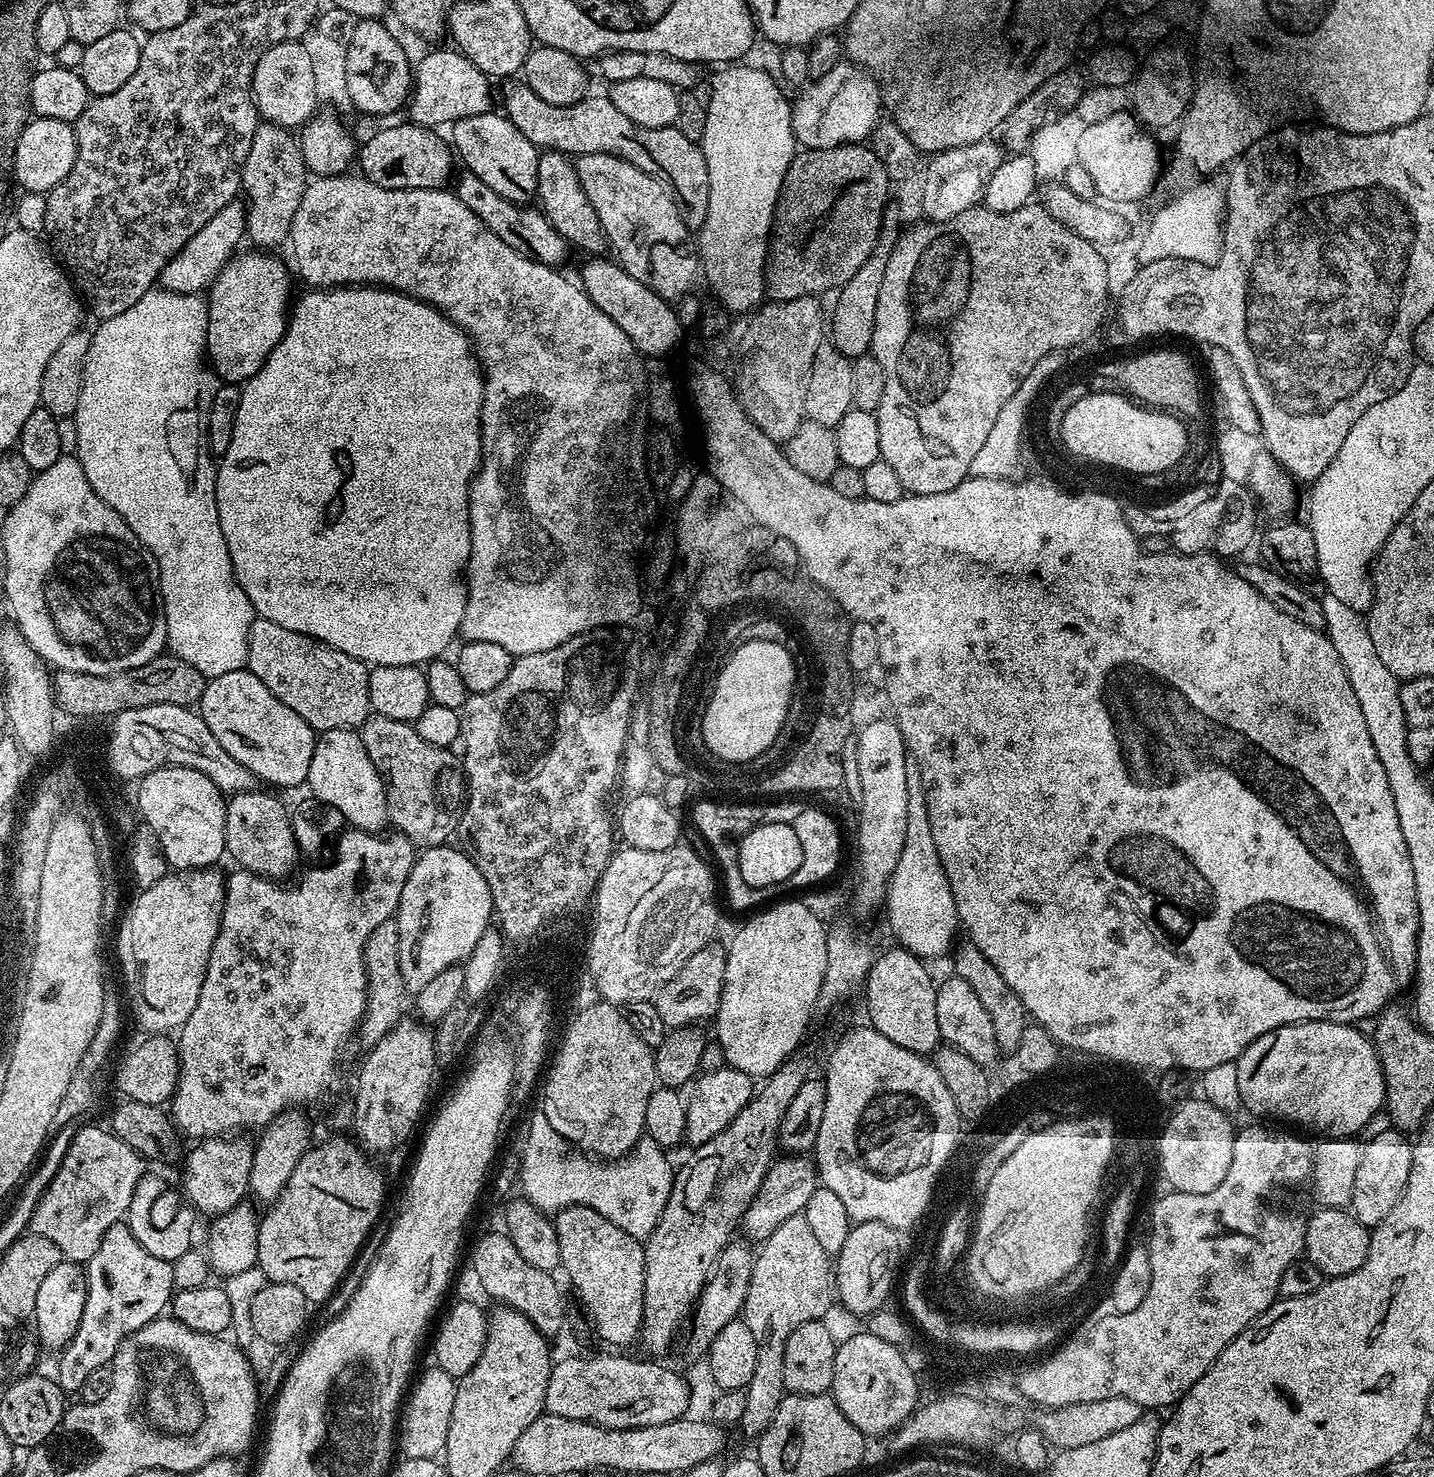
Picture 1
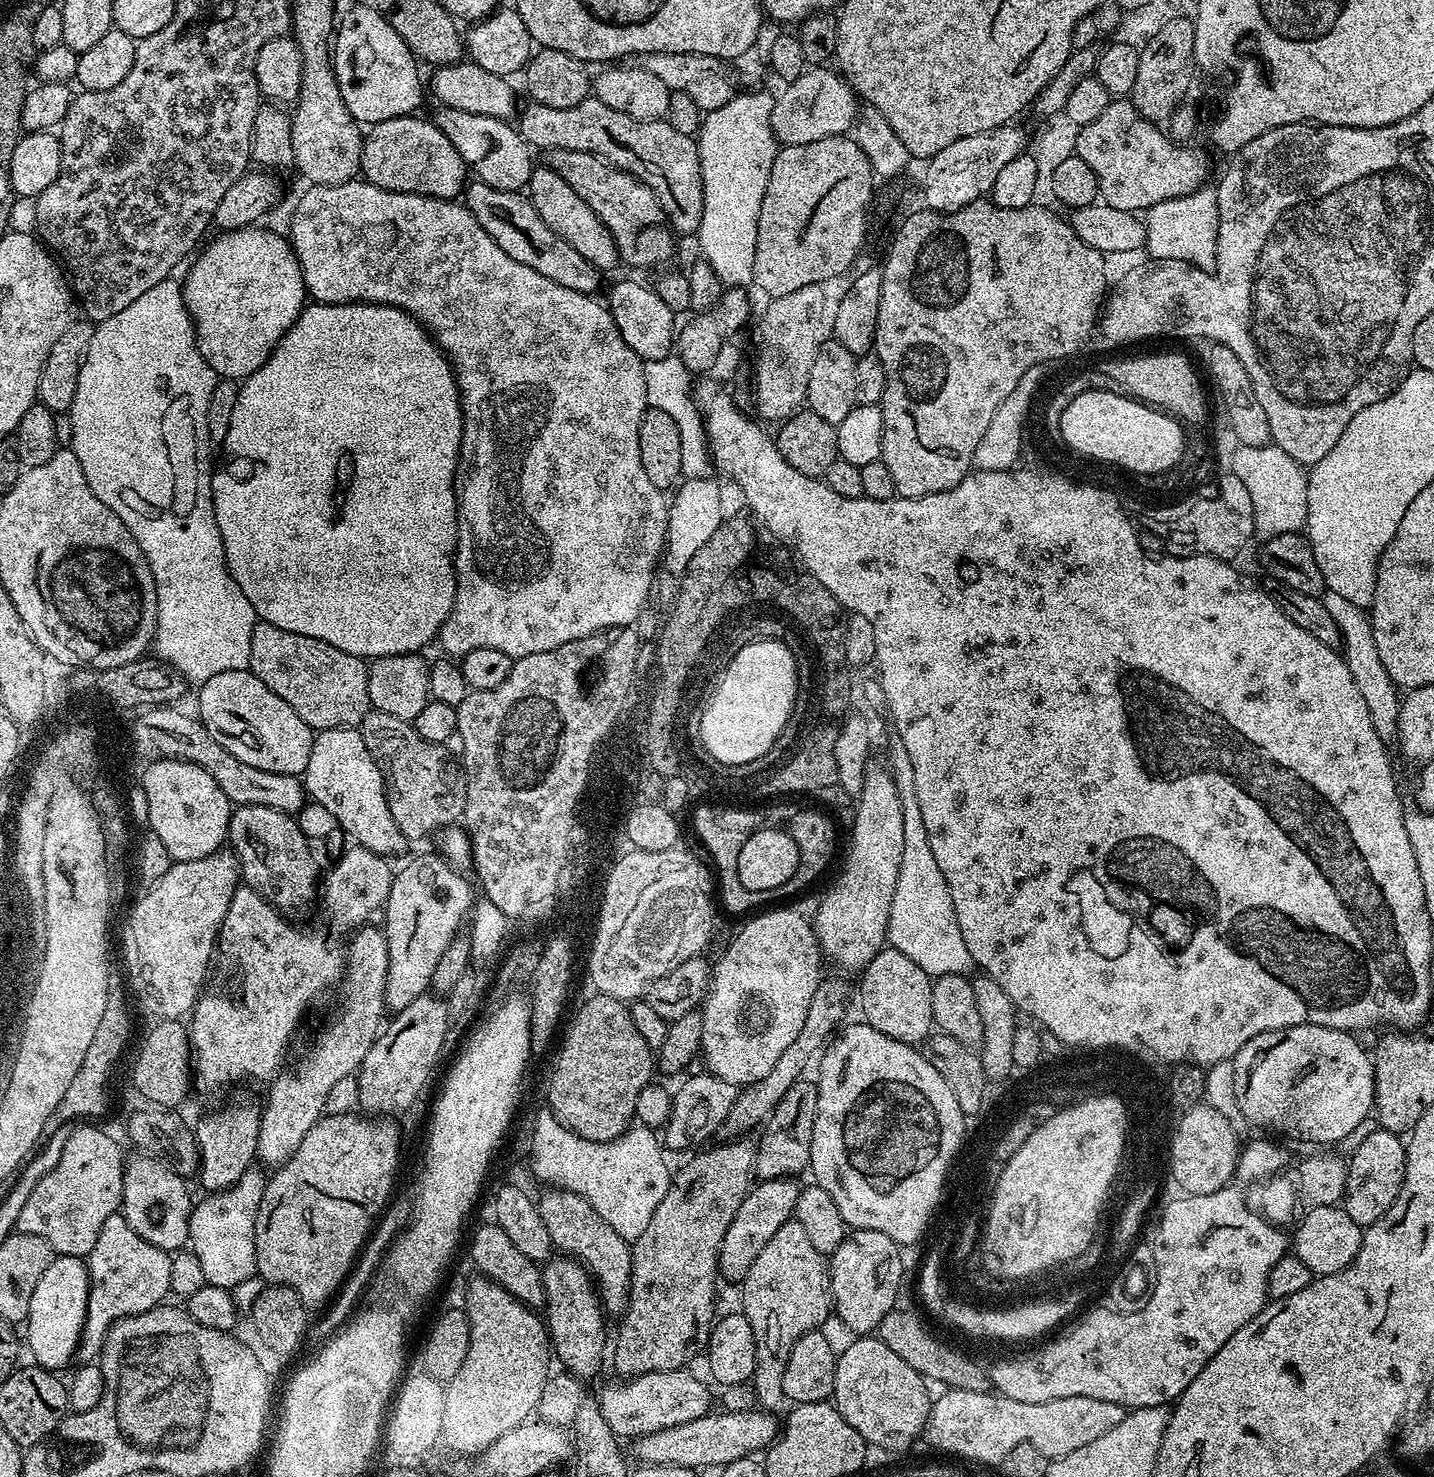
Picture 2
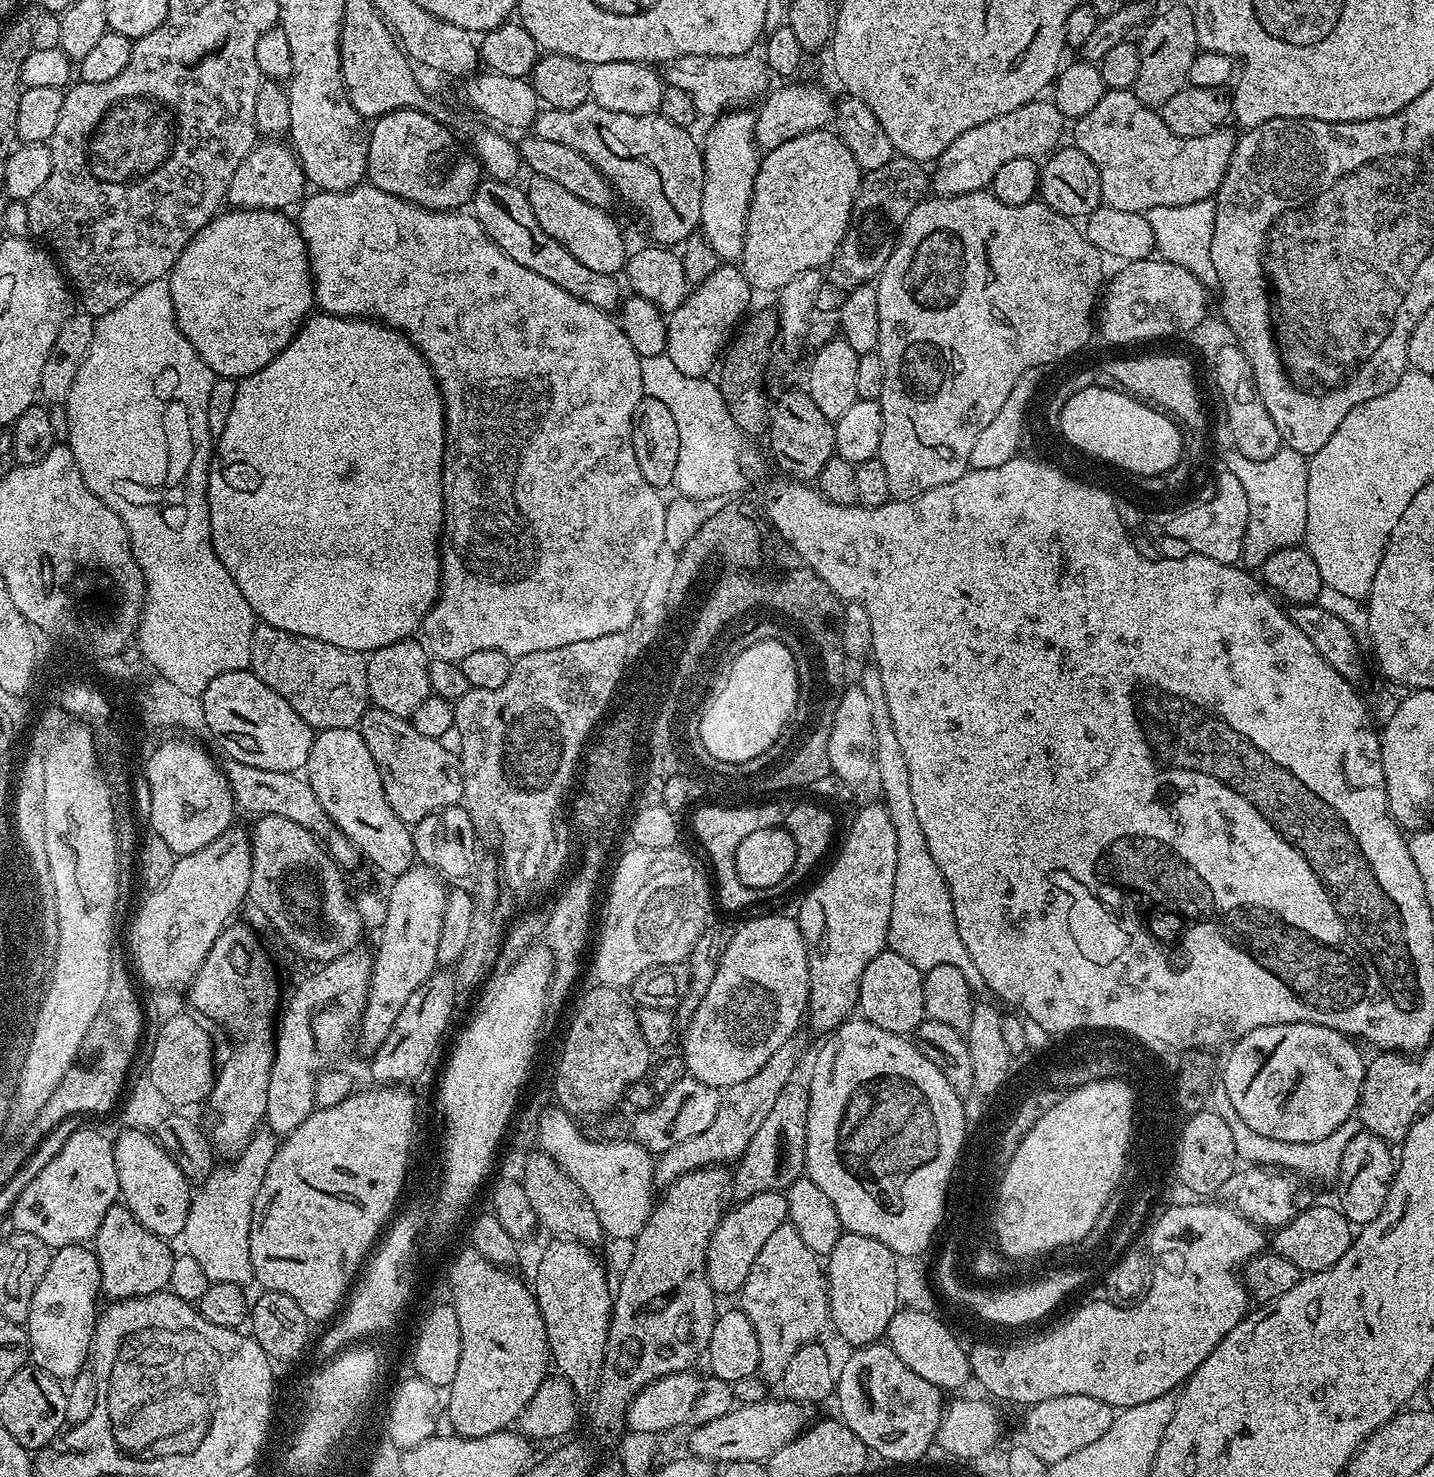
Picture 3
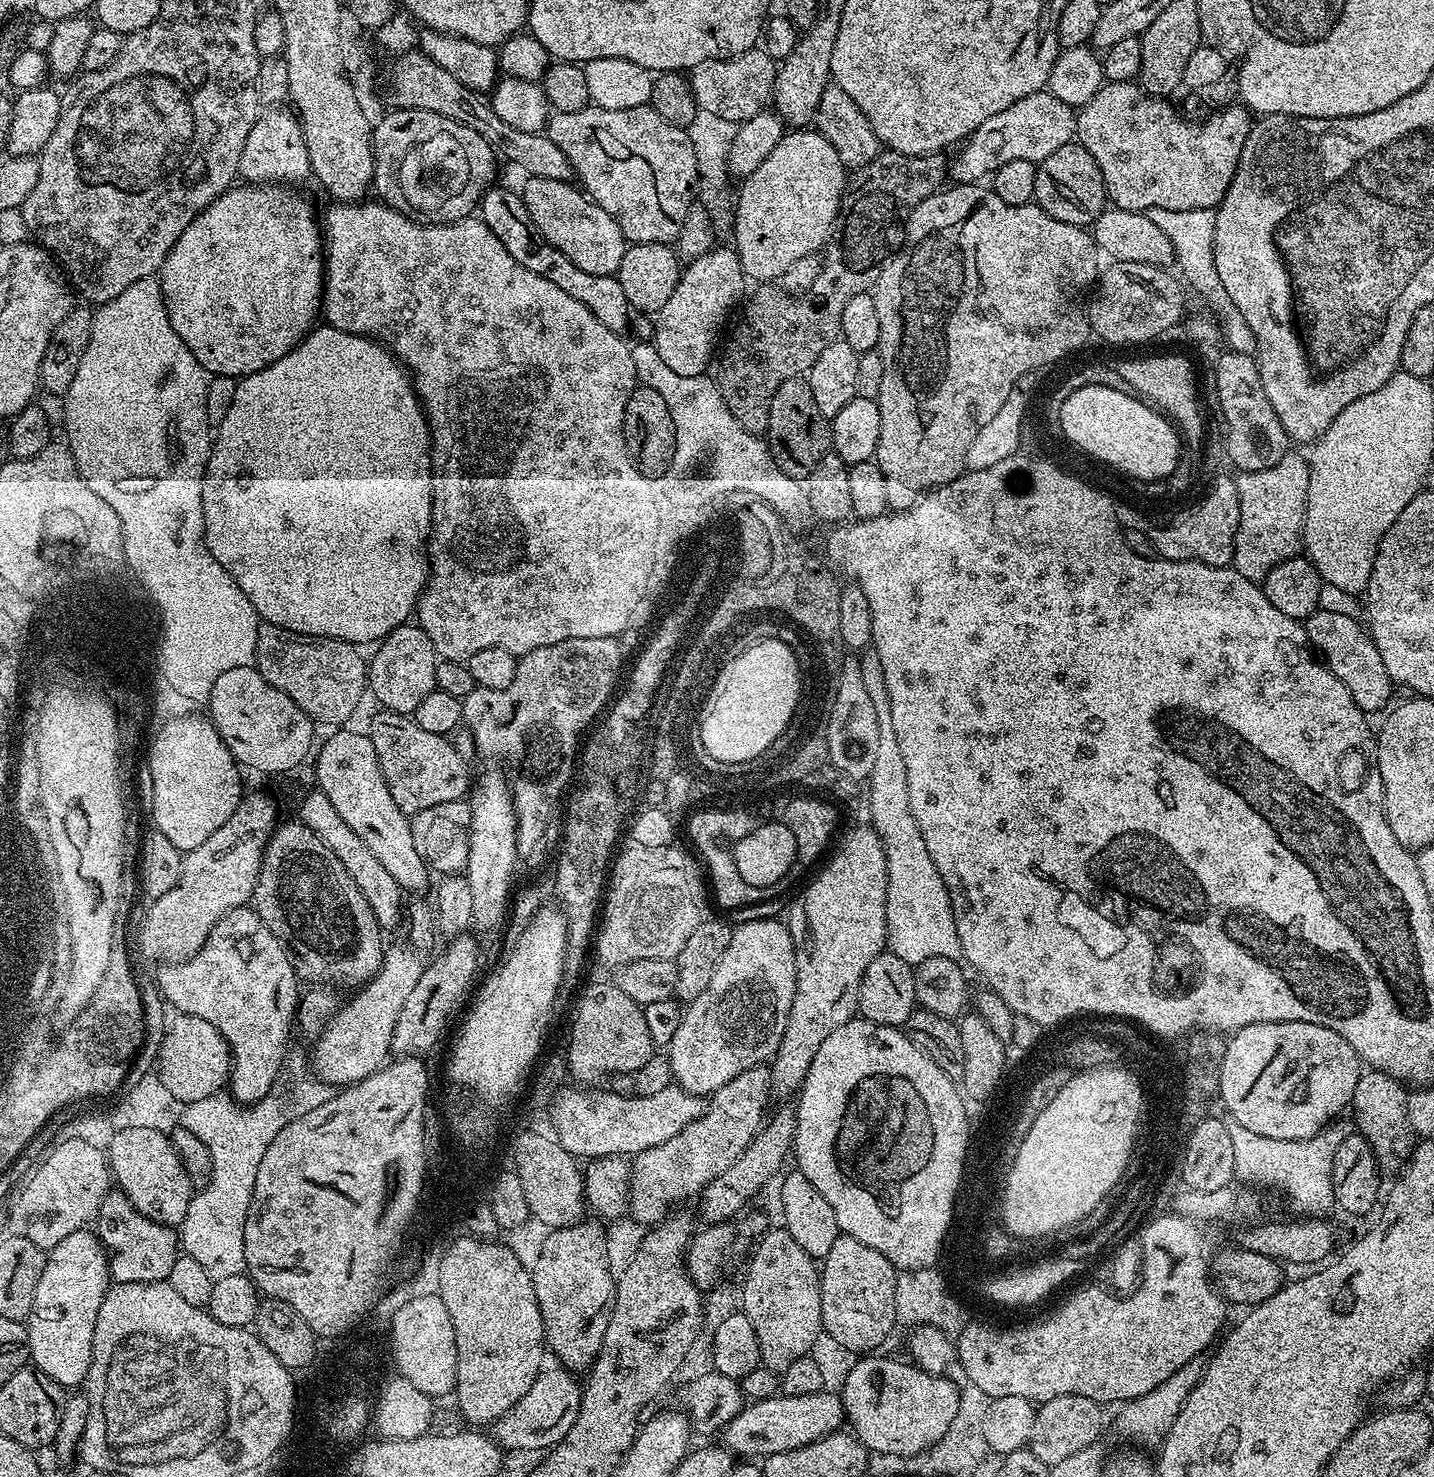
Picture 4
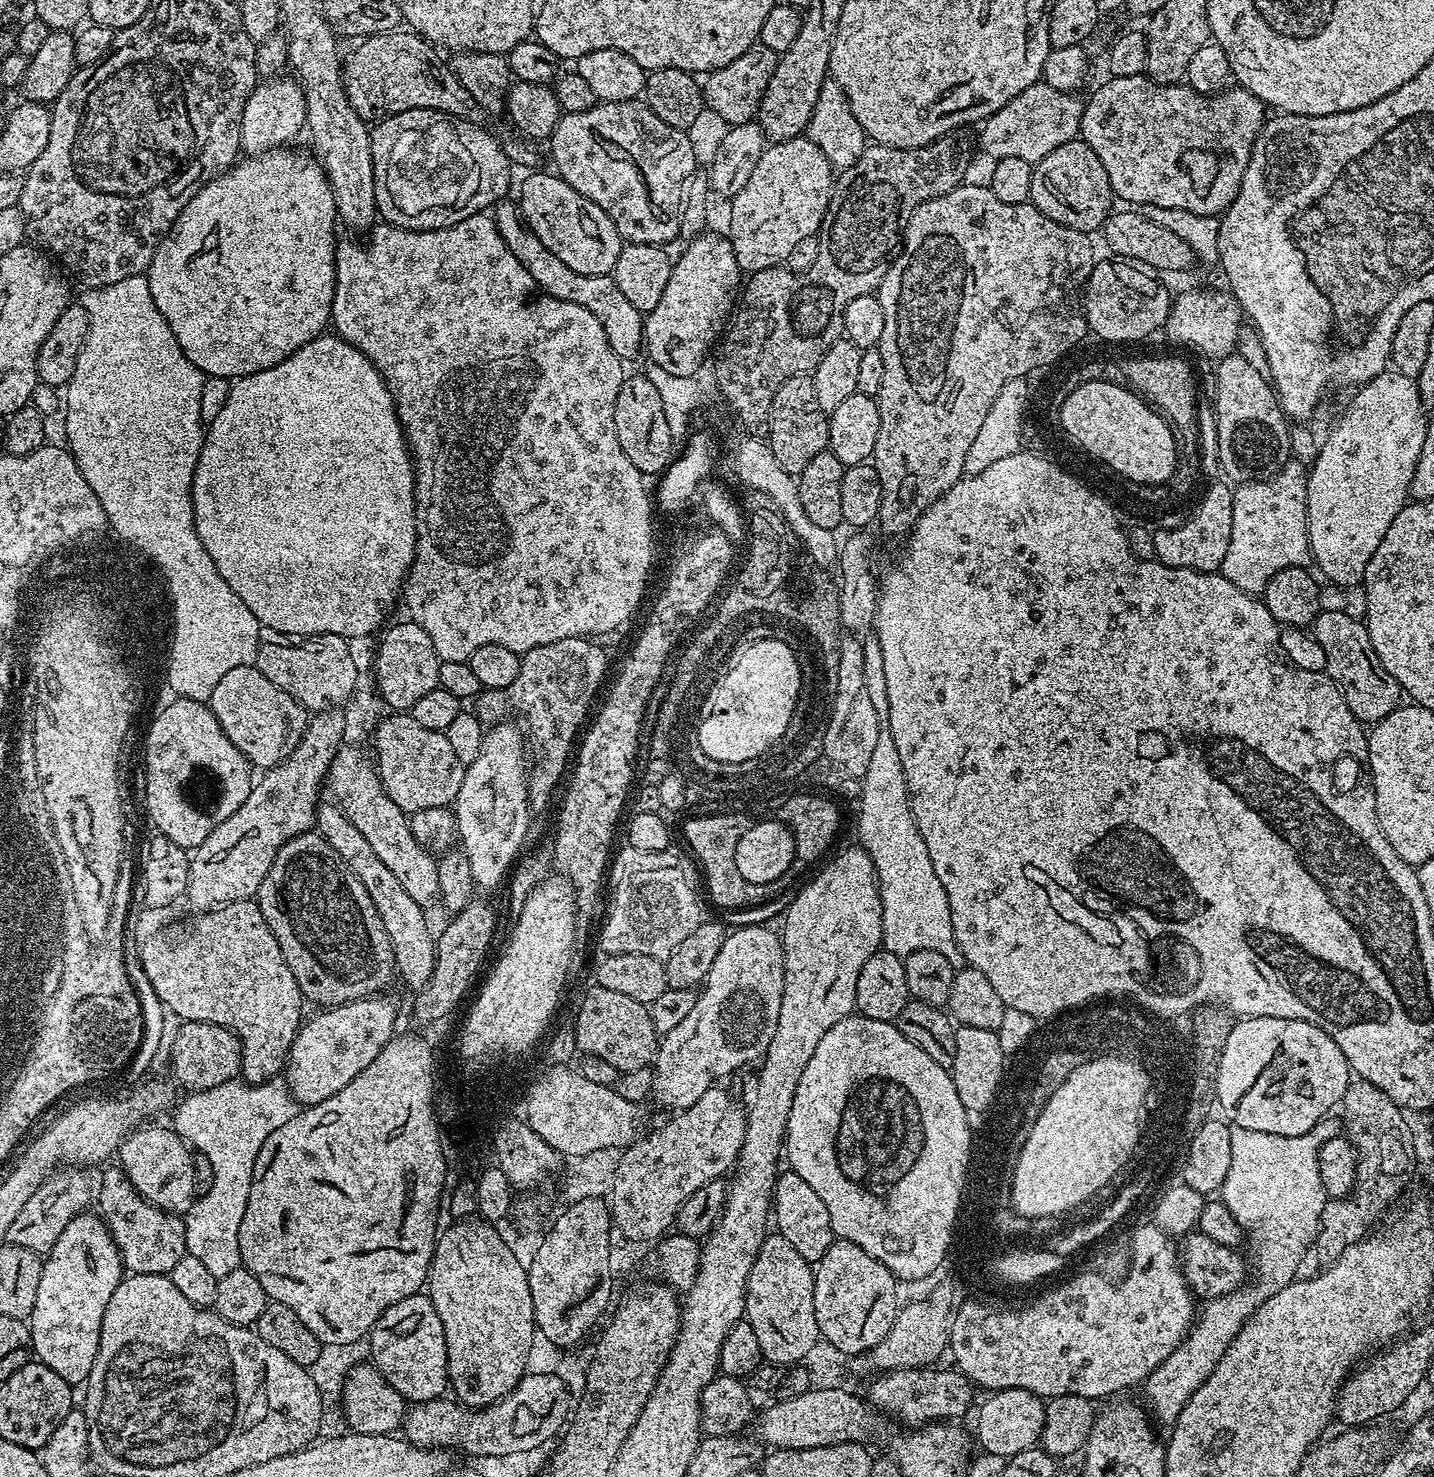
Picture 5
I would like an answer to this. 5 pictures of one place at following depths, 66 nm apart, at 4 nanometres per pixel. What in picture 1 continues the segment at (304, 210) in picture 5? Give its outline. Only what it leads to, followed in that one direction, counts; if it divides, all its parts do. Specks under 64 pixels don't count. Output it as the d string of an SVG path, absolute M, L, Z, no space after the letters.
M264 250L251 251L241 251L227 260L206 292L206 356L213 373L221 381L237 386L258 374L274 346L278 346L284 337L290 315L288 291L292 284L288 281L283 262L276 254Z

